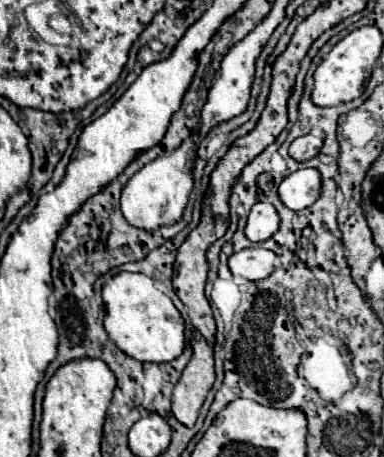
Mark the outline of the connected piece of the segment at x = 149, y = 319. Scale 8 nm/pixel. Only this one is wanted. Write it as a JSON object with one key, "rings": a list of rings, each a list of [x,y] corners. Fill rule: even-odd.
{"rings":[[[121,271],[103,285],[105,331],[109,339],[137,361],[163,363],[181,355],[185,345],[183,317],[173,301],[155,287],[155,281],[143,273]]]}

